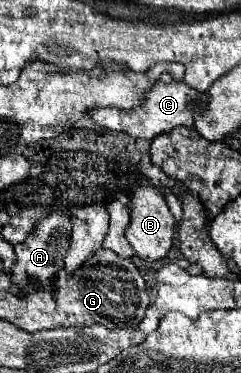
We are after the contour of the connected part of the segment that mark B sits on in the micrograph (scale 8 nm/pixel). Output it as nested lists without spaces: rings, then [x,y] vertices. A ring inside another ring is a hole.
[[[140,182],[140,186],[136,188],[136,196],[130,196],[130,204],[132,204],[132,214],[126,230],[126,240],[130,242],[134,252],[146,262],[158,262],[166,258],[168,250],[174,244],[178,224],[172,218],[164,196],[150,182]]]

